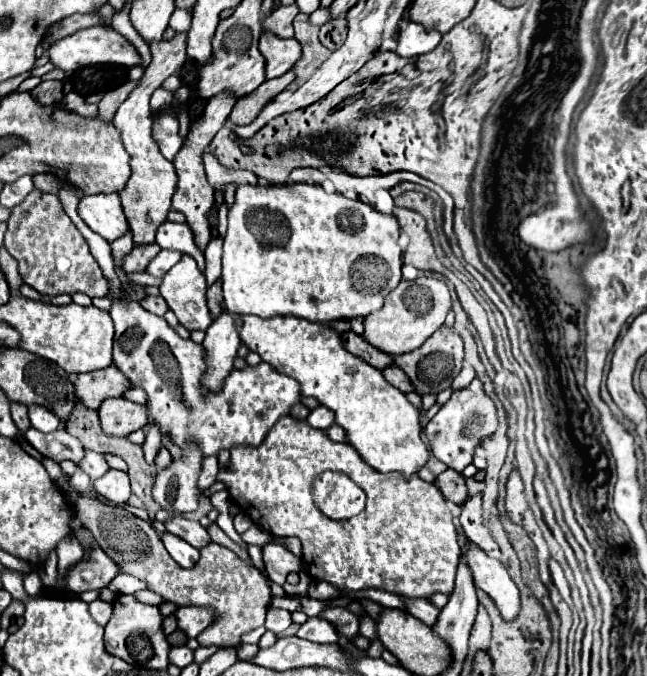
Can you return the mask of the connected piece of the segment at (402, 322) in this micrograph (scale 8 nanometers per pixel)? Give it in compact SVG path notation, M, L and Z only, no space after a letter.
M417 277L415 281L401 281L399 287L387 295L385 307L367 315L363 337L389 355L403 355L419 349L445 323L449 309L451 293L443 279Z

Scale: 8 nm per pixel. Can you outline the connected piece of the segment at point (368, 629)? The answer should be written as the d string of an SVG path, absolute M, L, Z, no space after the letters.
M365 613L360 618L360 634L370 640L377 640L376 622L371 619L371 617Z

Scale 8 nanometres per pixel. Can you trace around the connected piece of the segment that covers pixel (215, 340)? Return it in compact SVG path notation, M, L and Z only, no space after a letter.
M223 311L215 323L207 329L203 349L205 349L205 375L203 375L203 387L211 393L219 393L223 389L223 383L227 375L233 371L233 359L237 355L237 349L241 345L241 339L237 335L237 325L229 315Z

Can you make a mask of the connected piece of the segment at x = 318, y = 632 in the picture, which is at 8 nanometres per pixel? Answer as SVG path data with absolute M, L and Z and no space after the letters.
M321 617L307 619L307 623L299 627L297 637L313 641L313 643L339 643L339 635L335 627L327 619L321 619Z

